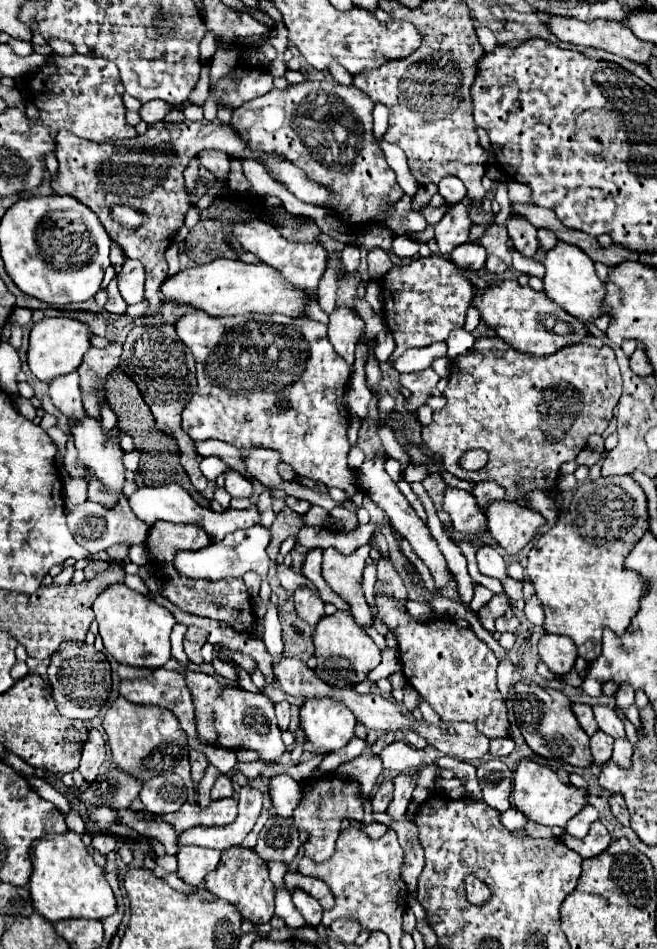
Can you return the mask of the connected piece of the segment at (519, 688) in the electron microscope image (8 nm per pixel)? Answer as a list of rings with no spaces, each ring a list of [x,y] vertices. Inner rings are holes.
[[[516,682],[514,684],[514,714],[520,726],[520,732],[526,744],[540,756],[548,760],[560,760],[562,764],[588,768],[594,764],[590,752],[590,736],[582,730],[576,716],[572,714],[570,700],[554,688],[542,688],[532,682]]]

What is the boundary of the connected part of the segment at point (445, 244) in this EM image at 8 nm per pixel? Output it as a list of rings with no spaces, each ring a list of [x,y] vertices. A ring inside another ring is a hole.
[[[454,204],[448,208],[444,218],[436,224],[436,242],[444,256],[448,256],[456,246],[468,242],[474,222],[468,216],[466,204]]]

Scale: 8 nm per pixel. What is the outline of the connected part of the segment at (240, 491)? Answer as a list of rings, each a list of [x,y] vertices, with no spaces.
[[[230,472],[226,474],[226,484],[224,484],[226,492],[232,496],[232,498],[248,498],[252,494],[252,482],[242,478],[240,474],[236,472]]]

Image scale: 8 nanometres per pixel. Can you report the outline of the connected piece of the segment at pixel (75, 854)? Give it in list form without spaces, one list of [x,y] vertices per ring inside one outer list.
[[[68,830],[64,834],[54,834],[38,838],[30,848],[32,856],[32,876],[30,876],[30,896],[34,910],[50,922],[66,918],[94,918],[102,920],[116,912],[116,898],[108,882],[104,880],[104,870],[96,866],[80,834]]]

